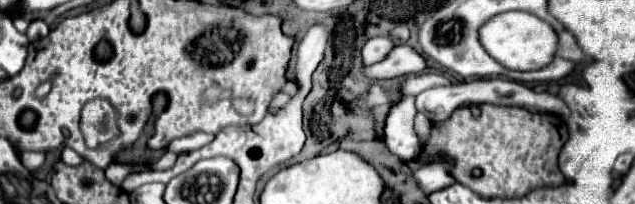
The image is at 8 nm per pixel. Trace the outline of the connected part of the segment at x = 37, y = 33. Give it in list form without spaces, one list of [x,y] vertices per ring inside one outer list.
[[[36,19],[36,21],[32,21],[30,23],[30,27],[28,27],[28,39],[30,41],[36,41],[36,39],[40,39],[40,37],[46,37],[48,35],[48,25],[44,23],[44,21],[40,21],[40,19]]]

